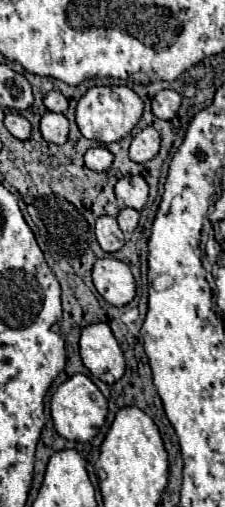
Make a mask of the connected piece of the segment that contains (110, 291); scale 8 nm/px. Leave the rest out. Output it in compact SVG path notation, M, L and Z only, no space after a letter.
M99 258L93 266L93 284L97 292L113 306L123 306L135 296L135 280L129 266L115 258Z

